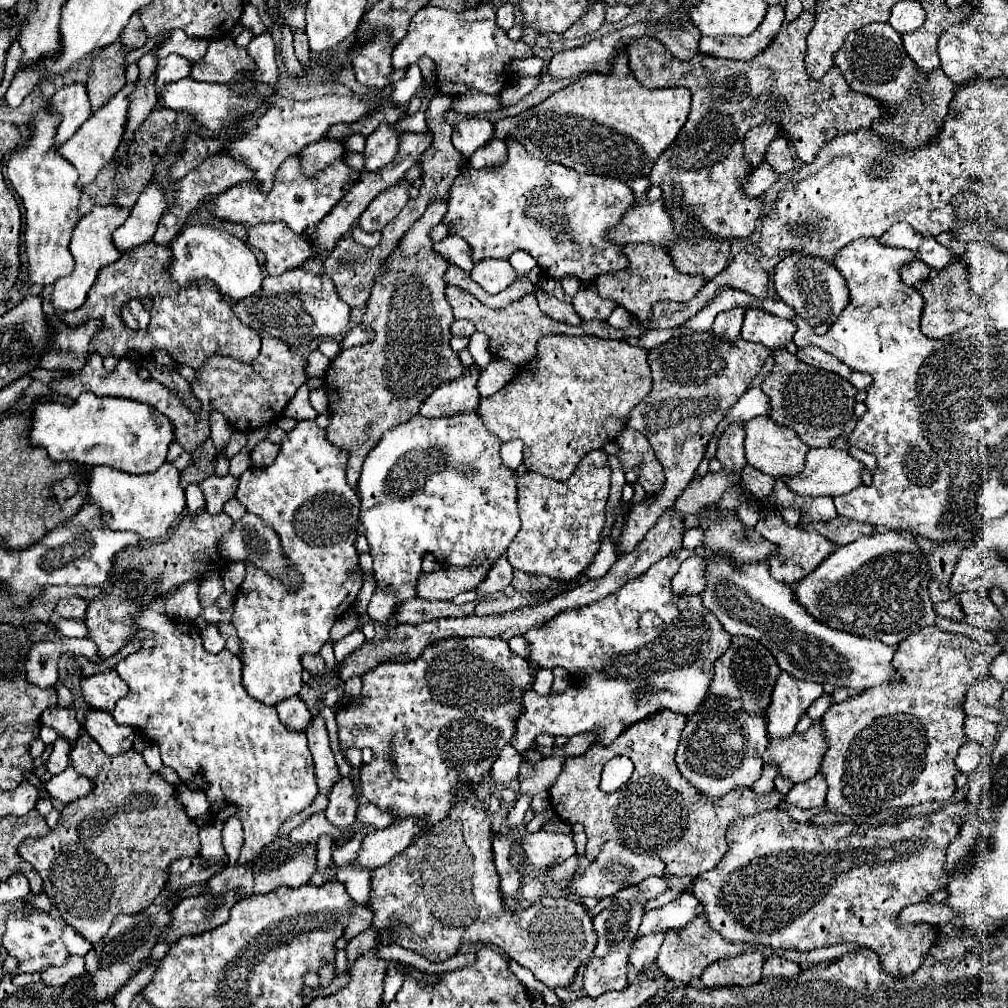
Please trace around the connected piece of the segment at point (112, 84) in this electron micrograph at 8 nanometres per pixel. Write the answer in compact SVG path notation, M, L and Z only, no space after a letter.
M113 42L105 46L95 58L89 74L87 92L91 100L93 112L99 110L99 106L105 106L125 84L125 52L119 42Z

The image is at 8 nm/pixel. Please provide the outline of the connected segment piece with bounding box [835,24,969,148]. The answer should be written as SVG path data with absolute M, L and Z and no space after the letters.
M871 24L869 40L845 40L843 48L835 54L835 66L839 66L843 78L855 92L875 98L885 110L887 118L875 122L873 130L909 148L925 144L941 128L955 92L969 84L953 82L941 68L933 68L929 74L919 72L919 66L903 52L901 36L889 24Z

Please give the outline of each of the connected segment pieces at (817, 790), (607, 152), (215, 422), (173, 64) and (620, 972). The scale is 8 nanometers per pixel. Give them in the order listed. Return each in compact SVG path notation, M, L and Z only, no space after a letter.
M817 774L803 784L795 784L791 788L791 792L787 794L785 802L789 806L797 806L801 810L811 810L811 808L819 808L825 804L825 792L827 792L827 784L825 784L823 776Z
M617 56L613 64L611 74L597 74L589 72L583 74L577 82L567 86L565 90L555 92L545 102L537 104L531 110L525 110L519 116L503 118L495 124L495 136L507 138L509 134L521 140L521 144L539 158L547 158L553 162L561 162L569 168L575 168L577 172L585 174L601 174L619 178L627 184L631 184L637 178L649 176L655 160L671 146L683 124L687 122L687 116L691 112L691 92L689 88L663 88L663 90L649 90L641 86L635 76L629 72L627 56Z
M211 410L209 426L211 426L211 440L213 440L213 444L215 444L217 452L219 452L229 442L231 434L233 434L233 426L225 420L225 416L219 410Z
M169 54L167 58L161 58L159 64L157 64L157 72L155 72L155 88L157 88L157 94L171 82L177 82L181 78L187 78L189 76L189 70L191 70L191 62L183 56L177 56L177 54Z
M645 878L641 884L637 886L629 886L623 888L617 896L615 902L603 910L601 914L595 916L593 924L595 924L595 932L597 932L597 946L593 952L593 958L587 962L585 966L585 976L583 976L583 988L587 992L587 996L597 998L603 992L609 990L623 990L629 982L627 982L627 966L629 966L629 952L637 940L637 930L641 924L641 916L643 916L643 902L637 902L637 894L631 892L665 892L667 884L665 878Z

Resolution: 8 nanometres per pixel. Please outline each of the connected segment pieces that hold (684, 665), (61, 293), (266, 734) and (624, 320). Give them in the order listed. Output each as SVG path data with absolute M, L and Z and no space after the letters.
M663 558L639 578L629 580L615 594L605 596L595 604L561 612L539 630L539 638L533 642L531 660L539 666L561 666L575 680L559 694L540 696L533 688L524 693L521 702L523 712L515 722L515 736L511 738L517 752L529 750L529 744L539 734L567 738L575 734L593 734L597 744L607 746L625 728L649 718L653 712L671 710L691 718L703 706L703 700L709 696L713 676L711 664L715 664L715 660L731 646L731 634L723 630L713 612L703 608L701 596L675 596L671 592L675 568L675 558Z
M95 206L89 214L85 214L75 230L73 230L73 236L71 236L71 244L69 244L69 250L75 258L75 270L57 280L53 284L53 292L51 292L51 304L57 312L71 312L71 310L77 310L83 302L85 302L85 296L89 292L89 288L93 286L95 278L97 278L97 272L107 266L107 264L113 264L115 260L121 258L119 252L115 252L115 246L111 242L111 234L115 228L119 228L127 218L129 218L129 208L117 208L117 206Z
M145 610L137 614L133 624L137 630L151 630L155 646L149 650L137 650L115 666L119 676L129 684L129 693L118 700L111 714L119 724L131 726L149 742L155 742L161 748L163 764L173 768L183 784L191 786L191 782L201 776L201 790L211 804L209 814L213 816L213 824L199 828L201 852L197 858L201 860L201 866L215 864L227 868L229 858L221 842L221 830L229 816L239 816L243 822L245 840L237 858L237 864L243 866L271 842L281 838L281 826L285 820L289 820L293 814L299 814L315 800L317 782L307 738L303 732L289 732L281 724L275 706L259 704L255 698L247 696L239 680L239 668L243 668L239 658L229 650L209 654L201 644L195 624L177 622L157 610Z
M615 306L615 310L611 312L611 316L607 319L609 325L616 329L625 329L630 324L631 319L629 318L629 312L621 306Z

